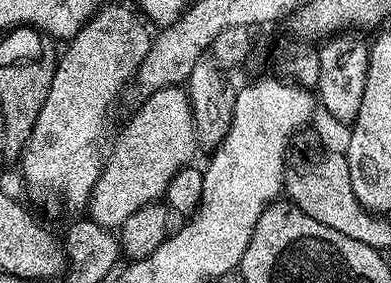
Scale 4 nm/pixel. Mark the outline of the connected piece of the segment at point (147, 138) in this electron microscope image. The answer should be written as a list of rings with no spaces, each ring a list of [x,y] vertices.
[[[179,85],[166,87],[150,92],[144,99],[147,100],[140,105],[139,112],[136,113],[131,124],[120,137],[115,152],[112,155],[110,152],[109,158],[104,162],[101,177],[91,194],[90,218],[108,229],[122,228],[125,220],[133,217],[133,213],[137,213],[137,209],[162,200],[166,196],[169,181],[173,181],[175,174],[194,160],[191,158],[194,157],[195,151],[197,152],[199,138],[195,132],[191,98],[187,95],[186,90]]]

